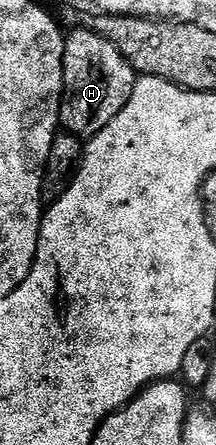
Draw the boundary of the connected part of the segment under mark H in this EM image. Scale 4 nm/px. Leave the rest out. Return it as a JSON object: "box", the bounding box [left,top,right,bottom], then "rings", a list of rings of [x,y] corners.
{"box":[59,26,137,137],"rings":[[[90,26],[79,27],[75,32],[68,34],[63,40],[65,53],[63,54],[63,104],[59,114],[59,122],[64,132],[77,135],[80,137],[90,137],[101,133],[125,105],[133,97],[133,89],[137,72],[131,66],[130,61],[124,57],[117,49],[115,43],[111,43],[105,37],[101,37]]]}

